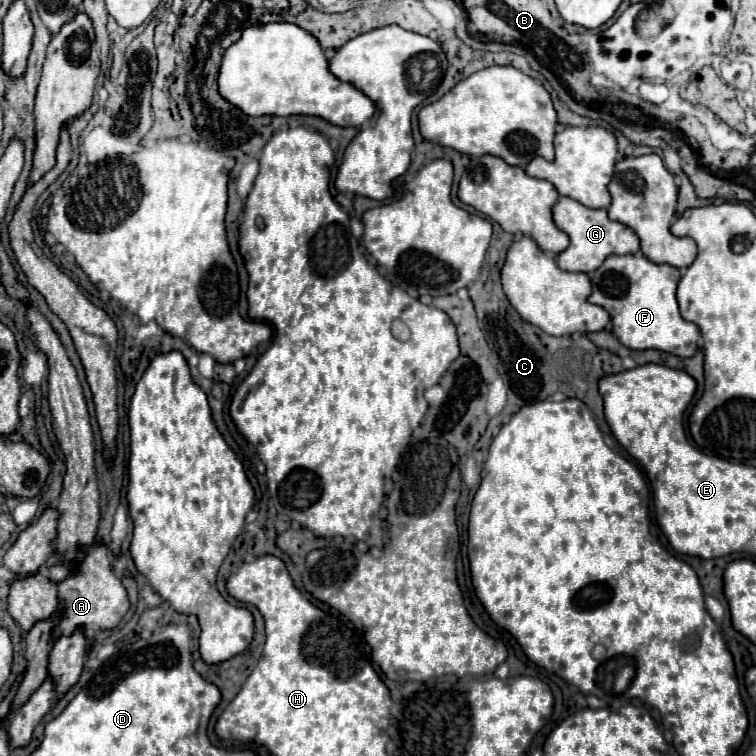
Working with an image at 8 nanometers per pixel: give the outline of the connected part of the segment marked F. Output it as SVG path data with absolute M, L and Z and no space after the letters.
M642 253L634 255L610 255L600 269L590 273L592 295L590 303L604 307L614 325L614 335L628 349L658 349L678 357L692 357L698 351L700 329L684 321L678 311L676 285L680 271L672 265L658 265L646 259Z

